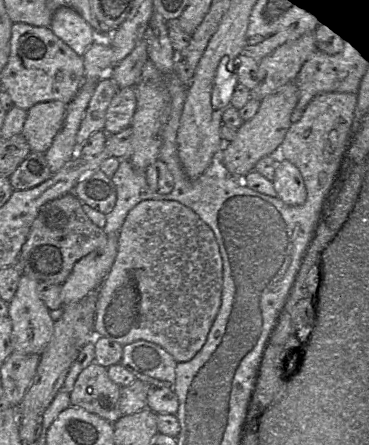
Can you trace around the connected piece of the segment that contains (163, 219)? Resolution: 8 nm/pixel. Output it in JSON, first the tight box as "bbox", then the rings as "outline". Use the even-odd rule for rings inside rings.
{"bbox":[94,200,223,363],"outline":[[[144,200],[128,213],[118,232],[118,249],[109,273],[101,283],[96,300],[94,333],[124,346],[137,340],[153,342],[164,348],[177,363],[192,359],[204,345],[209,330],[218,313],[222,298],[223,262],[219,245],[212,229],[188,206],[175,200]]]}

